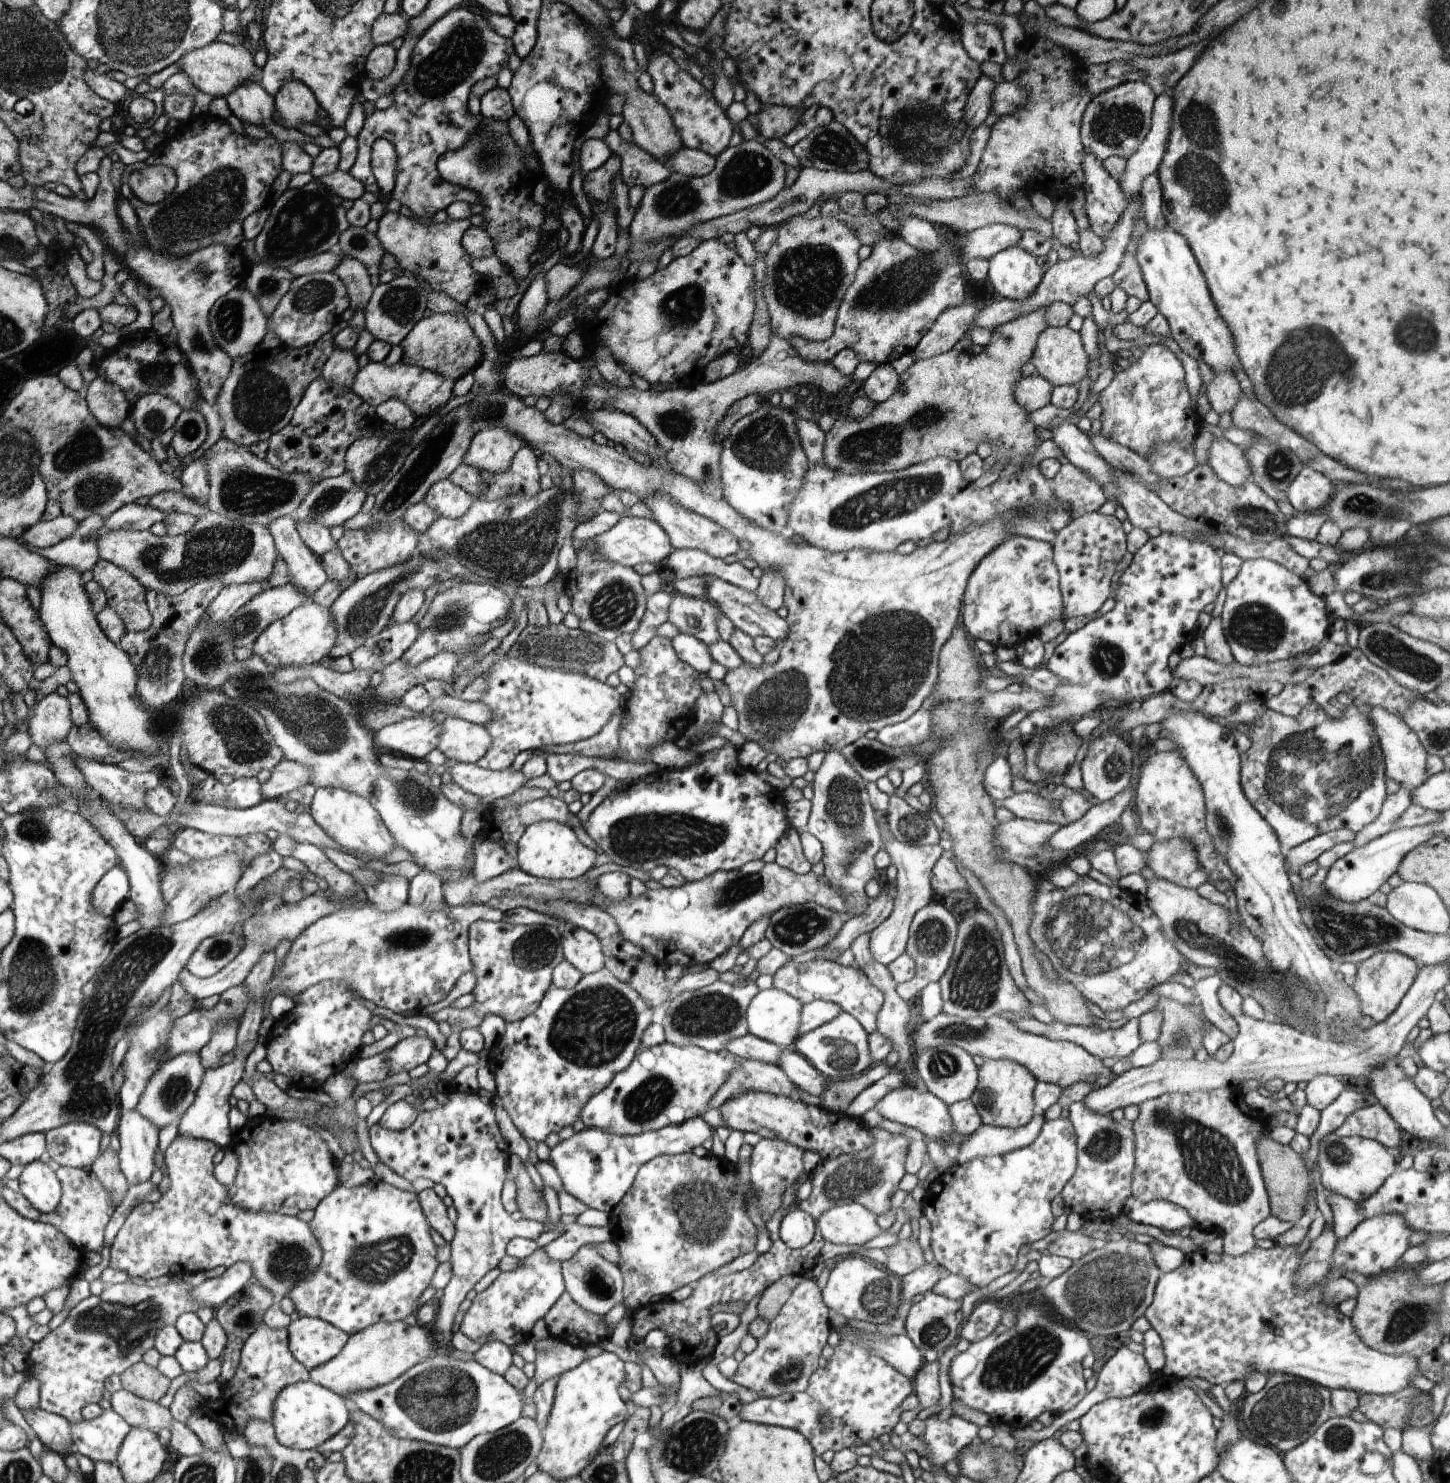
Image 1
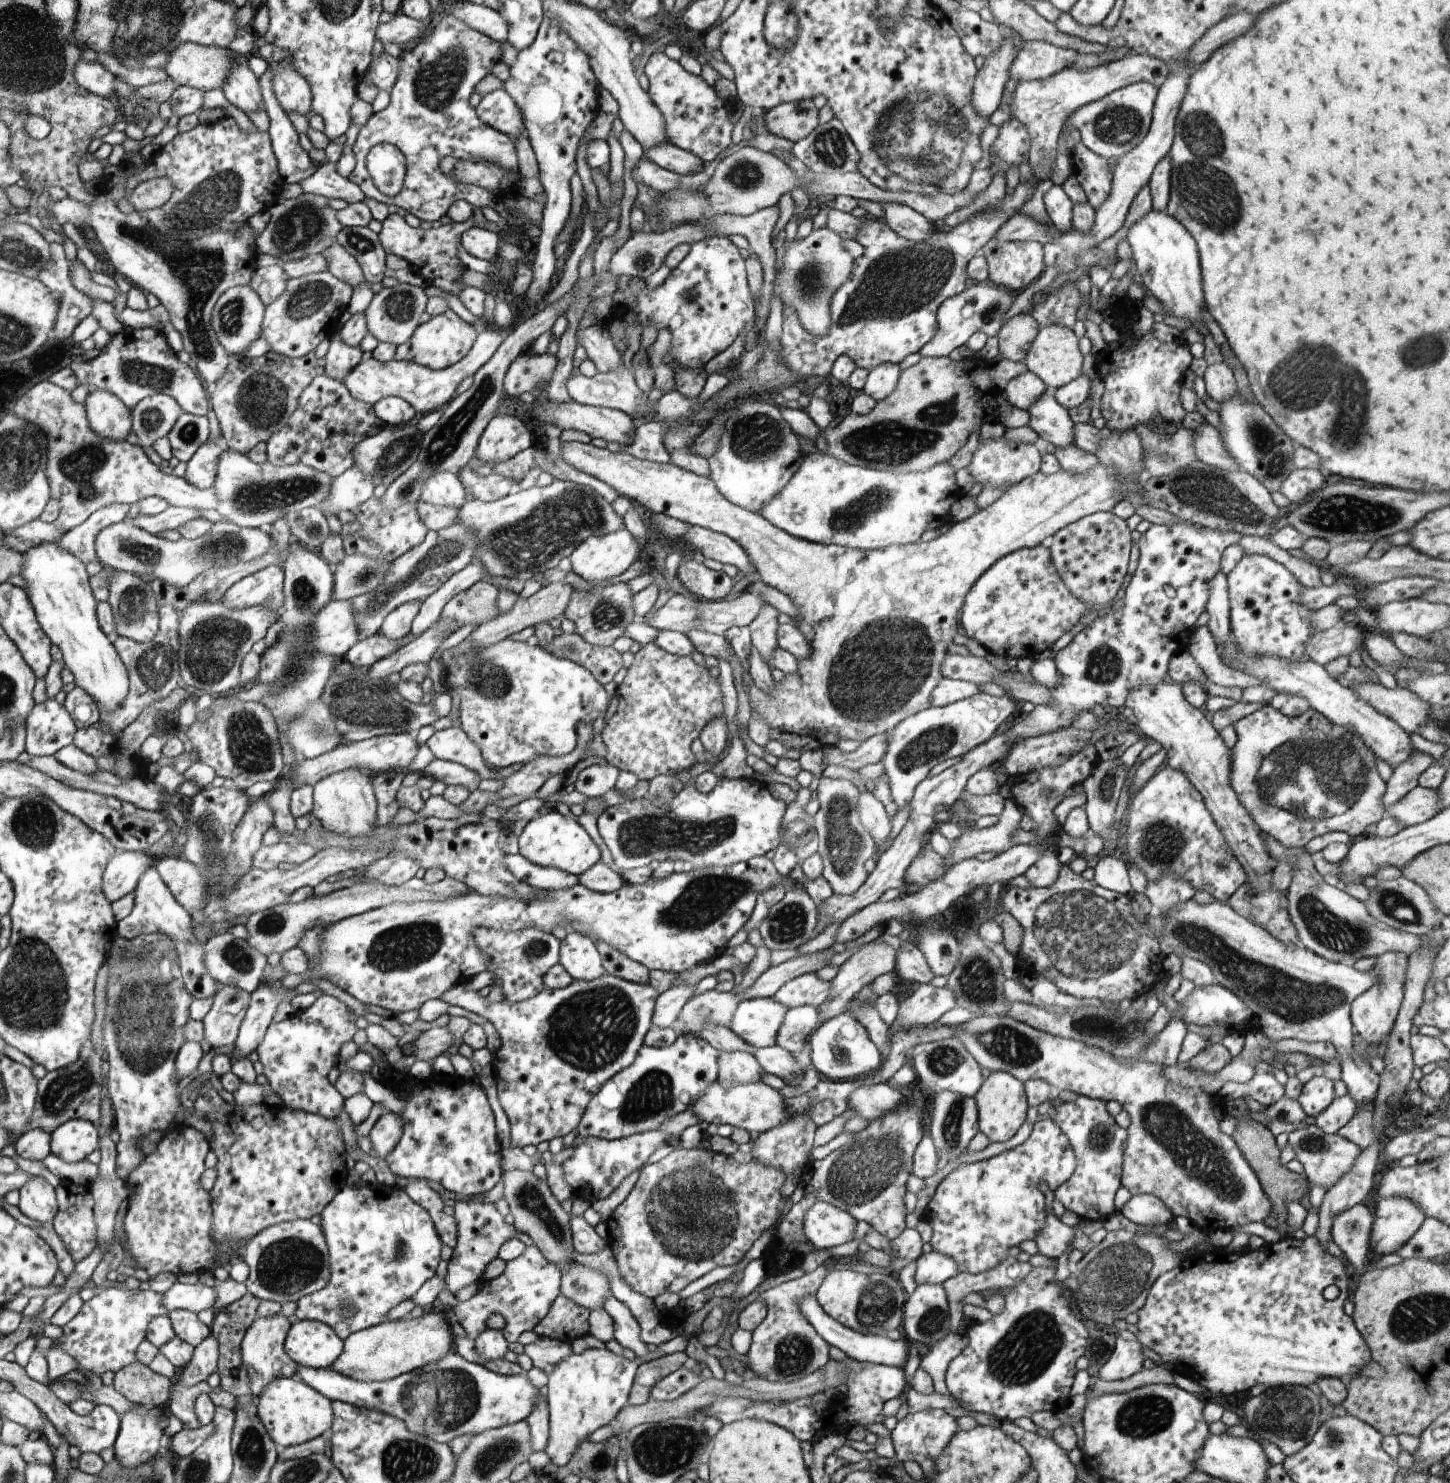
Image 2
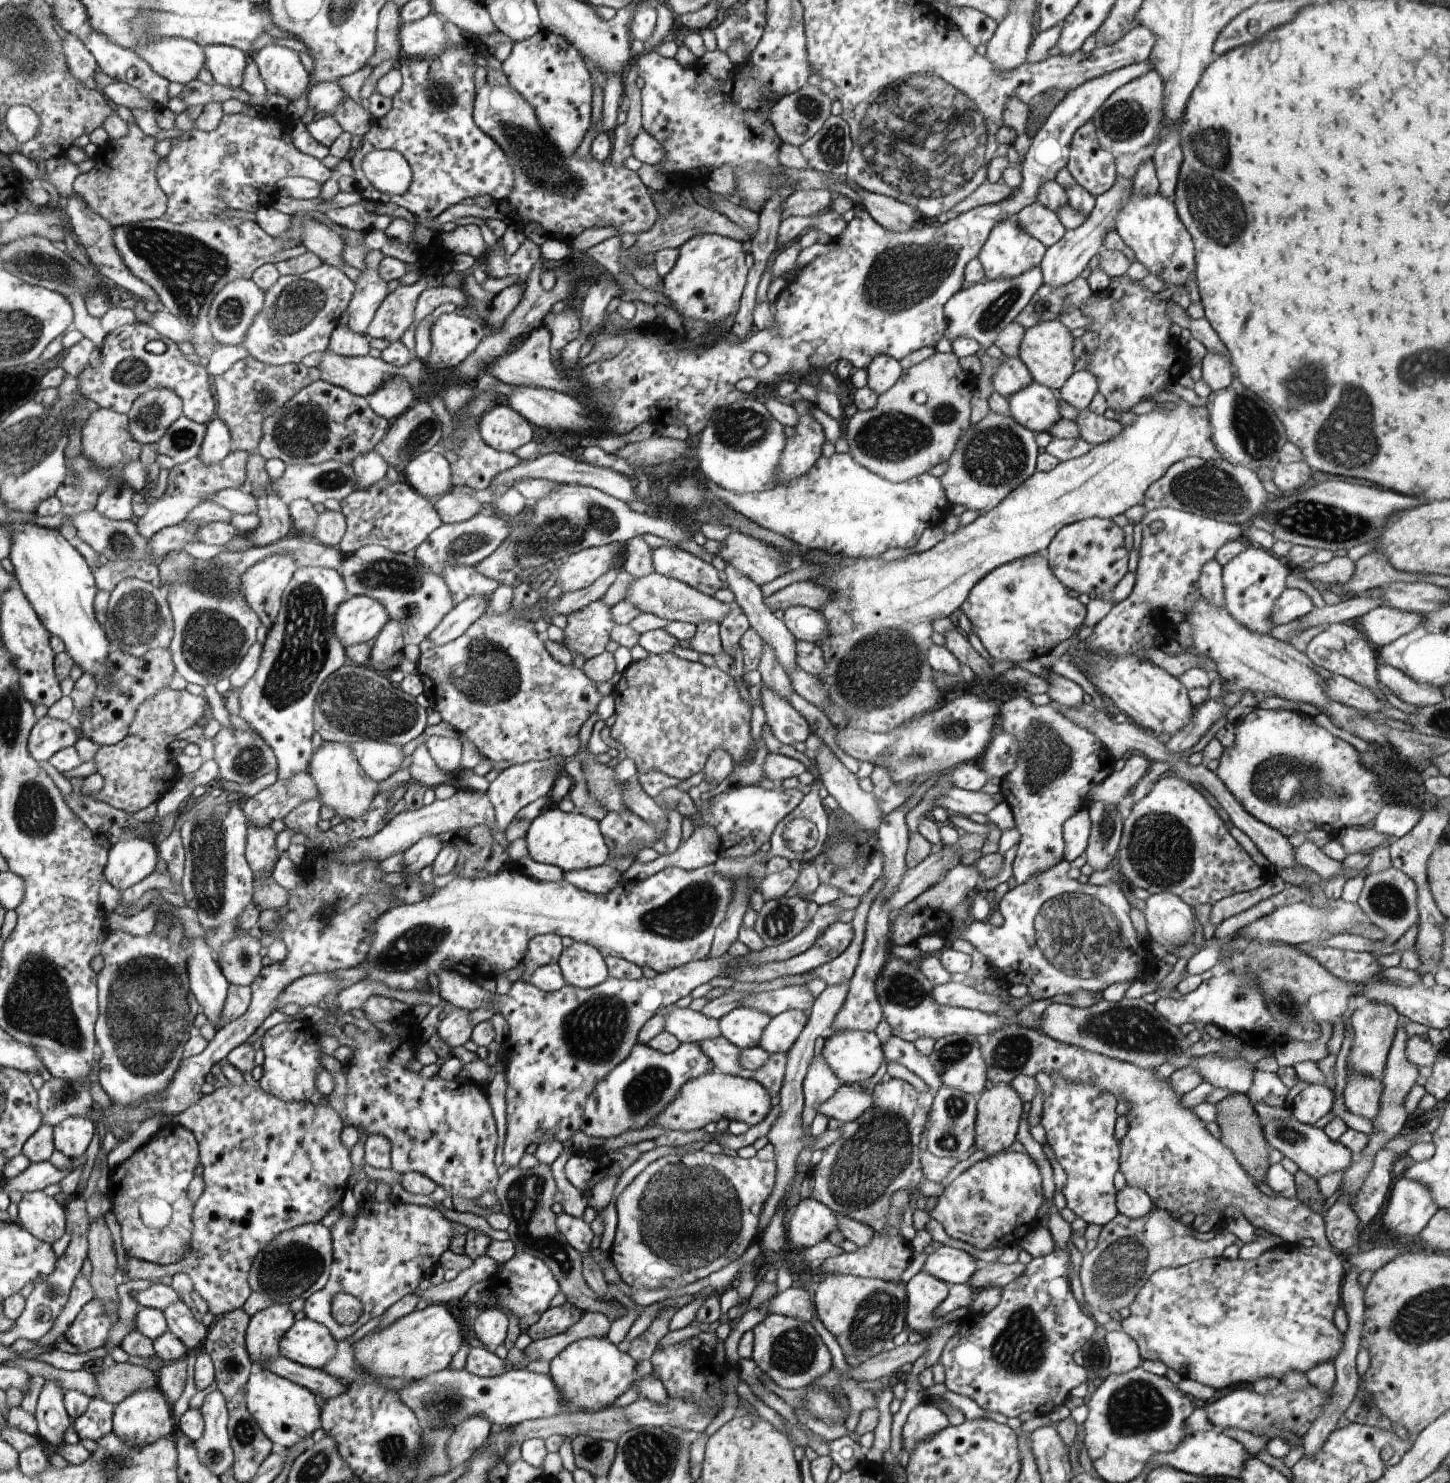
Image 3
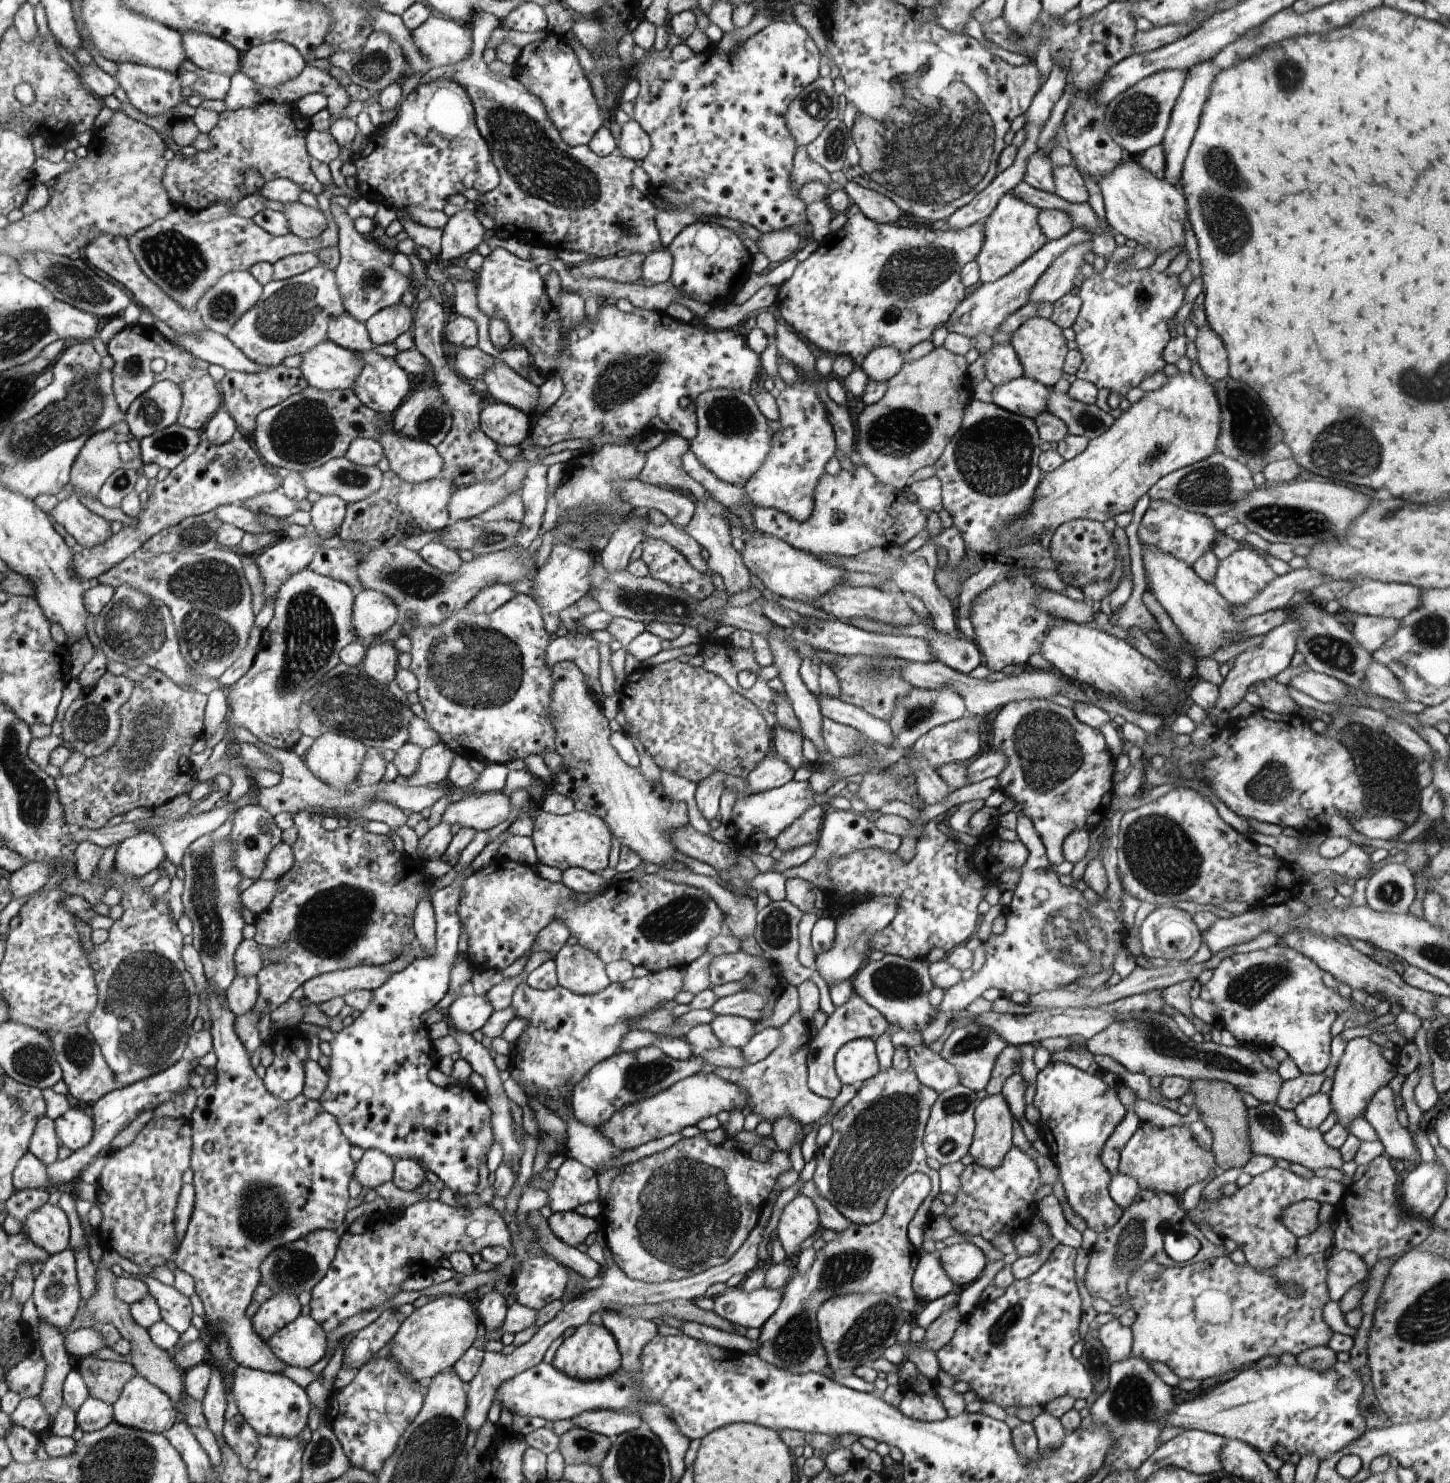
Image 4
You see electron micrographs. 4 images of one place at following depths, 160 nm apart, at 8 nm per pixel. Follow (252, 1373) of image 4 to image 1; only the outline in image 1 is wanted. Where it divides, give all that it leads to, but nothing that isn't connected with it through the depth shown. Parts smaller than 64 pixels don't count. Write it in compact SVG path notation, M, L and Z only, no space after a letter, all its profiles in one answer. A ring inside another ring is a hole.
M308 1380L288 1385L279 1394L272 1424L276 1438L291 1449L316 1450L338 1434L351 1420L344 1396Z

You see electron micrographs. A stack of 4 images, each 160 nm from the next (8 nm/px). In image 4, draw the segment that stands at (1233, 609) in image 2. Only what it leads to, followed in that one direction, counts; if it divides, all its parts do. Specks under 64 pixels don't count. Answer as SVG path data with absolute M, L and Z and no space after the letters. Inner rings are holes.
M1238 548L1219 561L1212 584L1236 607L1249 603L1277 577L1256 548Z

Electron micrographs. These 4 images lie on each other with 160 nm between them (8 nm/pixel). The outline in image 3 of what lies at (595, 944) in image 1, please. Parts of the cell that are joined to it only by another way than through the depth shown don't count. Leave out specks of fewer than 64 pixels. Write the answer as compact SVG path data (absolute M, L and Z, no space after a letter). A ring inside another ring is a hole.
M574 941L563 951L559 959L567 985L582 989L590 989L607 981L610 972L606 959L598 948L582 942Z

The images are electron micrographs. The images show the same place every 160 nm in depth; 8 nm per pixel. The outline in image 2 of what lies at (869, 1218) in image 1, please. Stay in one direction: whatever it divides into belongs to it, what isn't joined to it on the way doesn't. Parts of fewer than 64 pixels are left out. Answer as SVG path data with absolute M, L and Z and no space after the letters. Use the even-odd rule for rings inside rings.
M817 1201L804 1214L801 1232L806 1241L810 1241L816 1249L836 1248L840 1244L850 1242L858 1224L857 1218L846 1209Z

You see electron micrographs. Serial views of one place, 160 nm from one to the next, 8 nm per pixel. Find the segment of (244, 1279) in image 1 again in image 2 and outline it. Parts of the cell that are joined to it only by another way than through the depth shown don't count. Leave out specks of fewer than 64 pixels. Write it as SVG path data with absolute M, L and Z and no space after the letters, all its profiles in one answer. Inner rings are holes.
M176 1281L163 1295L163 1302L169 1312L186 1309L198 1313L213 1308L219 1293L218 1288L204 1285L200 1281L193 1285Z

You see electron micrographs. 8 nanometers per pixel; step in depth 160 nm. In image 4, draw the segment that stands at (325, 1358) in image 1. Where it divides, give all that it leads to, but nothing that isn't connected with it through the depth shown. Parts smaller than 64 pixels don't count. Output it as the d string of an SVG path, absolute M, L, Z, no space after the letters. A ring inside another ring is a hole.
M300 1315L267 1343L273 1353L290 1366L310 1368L326 1354L323 1325L308 1315Z

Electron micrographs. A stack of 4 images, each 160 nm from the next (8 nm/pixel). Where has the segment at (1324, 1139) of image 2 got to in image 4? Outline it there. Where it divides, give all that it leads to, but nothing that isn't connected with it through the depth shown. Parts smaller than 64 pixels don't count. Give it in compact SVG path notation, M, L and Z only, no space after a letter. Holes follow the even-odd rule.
M1261 1103L1247 1110L1249 1120L1249 1139L1252 1152L1284 1158L1293 1164L1304 1165L1311 1171L1318 1168L1342 1168L1345 1160L1340 1149L1327 1146L1318 1128L1302 1126L1294 1111L1284 1110L1276 1103Z

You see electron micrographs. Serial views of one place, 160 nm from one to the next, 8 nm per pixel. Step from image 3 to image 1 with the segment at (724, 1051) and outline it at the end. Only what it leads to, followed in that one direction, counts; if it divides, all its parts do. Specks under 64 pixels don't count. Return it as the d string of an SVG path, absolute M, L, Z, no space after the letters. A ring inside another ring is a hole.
M743 1059L741 1066L710 1100L709 1109L723 1105L736 1093L750 1090L784 1095L794 1101L798 1101L803 1092L780 1067Z

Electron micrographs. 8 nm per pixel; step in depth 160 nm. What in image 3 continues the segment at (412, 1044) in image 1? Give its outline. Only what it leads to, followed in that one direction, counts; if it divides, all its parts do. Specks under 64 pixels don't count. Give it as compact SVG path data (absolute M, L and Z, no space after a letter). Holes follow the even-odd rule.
M457 1008L442 1020L437 1035L449 1047L463 1046L470 1040L475 1025L470 1022L470 1011Z

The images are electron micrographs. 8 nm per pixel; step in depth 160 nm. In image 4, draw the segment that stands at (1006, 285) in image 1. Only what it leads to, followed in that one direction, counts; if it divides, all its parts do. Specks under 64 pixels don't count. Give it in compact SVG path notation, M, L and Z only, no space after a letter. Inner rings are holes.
M1006 193L1000 198L996 208L983 222L984 242L982 250L975 258L983 283L994 282L997 278L1011 273L1046 244L1046 235L1042 232L1037 219L1040 211L1010 193Z

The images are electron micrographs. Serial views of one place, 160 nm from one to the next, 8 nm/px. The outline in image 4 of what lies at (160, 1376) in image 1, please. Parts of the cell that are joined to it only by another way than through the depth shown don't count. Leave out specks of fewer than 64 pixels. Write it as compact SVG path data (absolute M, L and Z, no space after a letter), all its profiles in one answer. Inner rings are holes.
M90 1355L80 1358L77 1370L86 1383L89 1396L111 1405L119 1400L127 1382L138 1375L132 1364L94 1359Z

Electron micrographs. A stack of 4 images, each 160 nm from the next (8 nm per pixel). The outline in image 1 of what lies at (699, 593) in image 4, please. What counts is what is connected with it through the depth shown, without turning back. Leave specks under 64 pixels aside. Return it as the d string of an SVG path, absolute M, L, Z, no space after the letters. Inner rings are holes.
M718 577L710 578L708 582L702 582L702 587L707 590L706 598L719 606L721 612L733 622L736 629L743 630L752 638L758 635L766 635L774 640L784 640L787 637L789 622L780 617L776 610L762 605L756 597L756 592L750 592Z

